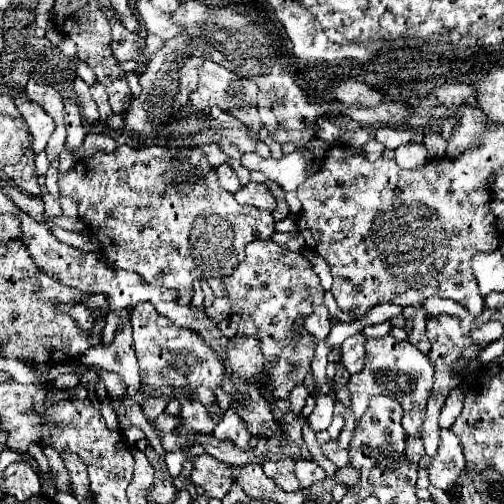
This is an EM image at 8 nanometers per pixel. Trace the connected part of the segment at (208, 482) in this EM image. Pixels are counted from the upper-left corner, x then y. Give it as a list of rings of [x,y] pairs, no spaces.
[[[201,454],[193,458],[193,464],[195,464],[195,470],[191,474],[191,482],[203,486],[209,498],[221,500],[233,486],[233,476],[229,474],[229,468],[225,462],[219,462],[209,454]]]

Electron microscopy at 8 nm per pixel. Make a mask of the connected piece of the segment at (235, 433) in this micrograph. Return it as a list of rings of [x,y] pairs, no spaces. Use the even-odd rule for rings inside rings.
[[[233,404],[221,418],[221,422],[217,424],[217,428],[213,430],[213,436],[217,440],[229,440],[233,442],[237,448],[245,450],[249,440],[251,440],[251,434],[245,430],[245,426],[241,426],[241,418],[237,418],[237,406],[239,404]]]

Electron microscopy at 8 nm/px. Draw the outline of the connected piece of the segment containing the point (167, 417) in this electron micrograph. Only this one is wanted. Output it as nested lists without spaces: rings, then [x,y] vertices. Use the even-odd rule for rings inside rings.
[[[161,414],[159,418],[157,418],[157,428],[161,428],[163,432],[171,432],[171,430],[175,430],[177,426],[181,424],[181,414]]]

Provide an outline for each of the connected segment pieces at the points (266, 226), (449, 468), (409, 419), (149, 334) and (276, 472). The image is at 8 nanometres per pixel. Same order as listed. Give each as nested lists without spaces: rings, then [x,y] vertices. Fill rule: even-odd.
[[[119,146],[115,152],[105,154],[99,152],[93,158],[87,160],[79,160],[67,174],[59,176],[59,190],[61,194],[69,196],[73,202],[79,204],[79,218],[83,218],[91,232],[97,236],[101,250],[107,254],[109,266],[117,266],[121,270],[135,270],[137,274],[141,274],[141,278],[145,278],[145,282],[155,284],[155,286],[165,286],[165,288],[175,288],[179,290],[179,298],[181,304],[189,304],[191,302],[191,288],[193,288],[193,280],[195,278],[223,278],[229,276],[233,272],[233,268],[237,266],[237,262],[241,262],[241,258],[245,258],[245,246],[249,242],[253,242],[255,238],[271,238],[275,232],[275,220],[271,216],[271,212],[267,210],[257,210],[257,208],[249,208],[249,206],[241,206],[237,204],[235,196],[229,194],[227,190],[221,190],[219,182],[217,182],[217,172],[213,170],[213,166],[209,166],[205,154],[199,148],[167,148],[167,146],[143,146],[139,150],[131,148],[131,146]]]
[[[441,429],[437,454],[431,458],[429,464],[429,478],[431,484],[449,492],[465,468],[465,458],[459,438],[451,430]]]
[[[385,336],[381,340],[369,340],[365,368],[363,372],[353,374],[347,386],[351,392],[351,408],[357,420],[367,410],[371,396],[389,394],[393,398],[399,398],[403,404],[403,410],[407,410],[407,416],[403,416],[403,428],[407,436],[417,436],[421,430],[421,422],[425,420],[425,406],[427,406],[431,386],[433,386],[433,366],[429,358],[421,354],[415,346],[411,346],[407,340],[405,344],[395,344],[391,336]]]
[[[137,304],[131,310],[133,324],[133,340],[139,360],[139,374],[143,380],[143,394],[149,396],[153,390],[163,386],[191,386],[195,392],[195,400],[201,400],[207,408],[215,402],[215,392],[223,382],[223,364],[209,350],[209,344],[193,330],[185,330],[169,322],[169,318],[157,314],[151,304]]]
[[[283,458],[283,460],[277,460],[277,462],[263,462],[263,470],[265,474],[275,480],[283,490],[299,490],[299,482],[297,482],[297,476],[295,476],[295,462],[291,458]]]

